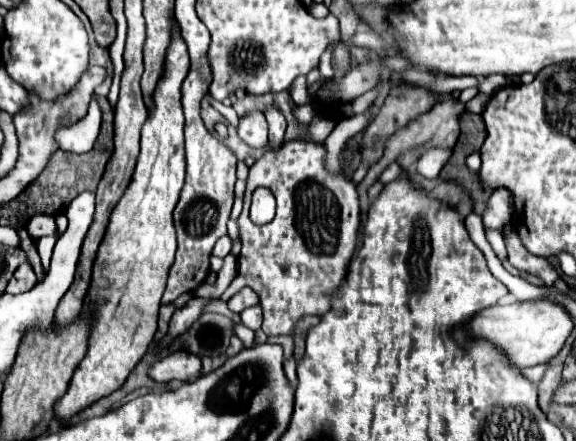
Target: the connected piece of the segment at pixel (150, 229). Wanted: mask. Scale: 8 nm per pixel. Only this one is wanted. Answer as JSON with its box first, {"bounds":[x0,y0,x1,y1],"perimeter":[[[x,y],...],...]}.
{"bounds":[55,19,189,421],"perimeter":[[[173,19],[173,23],[163,73],[151,95],[147,121],[141,129],[141,153],[137,157],[131,181],[111,213],[105,239],[93,265],[93,281],[87,297],[99,297],[99,301],[103,301],[103,309],[99,309],[99,321],[91,331],[87,357],[79,363],[67,395],[63,395],[59,405],[55,405],[57,417],[65,421],[89,407],[93,401],[117,391],[137,361],[147,353],[157,331],[159,301],[177,249],[171,213],[185,185],[185,117],[181,105],[181,85],[189,73],[189,53],[177,19]]]}

